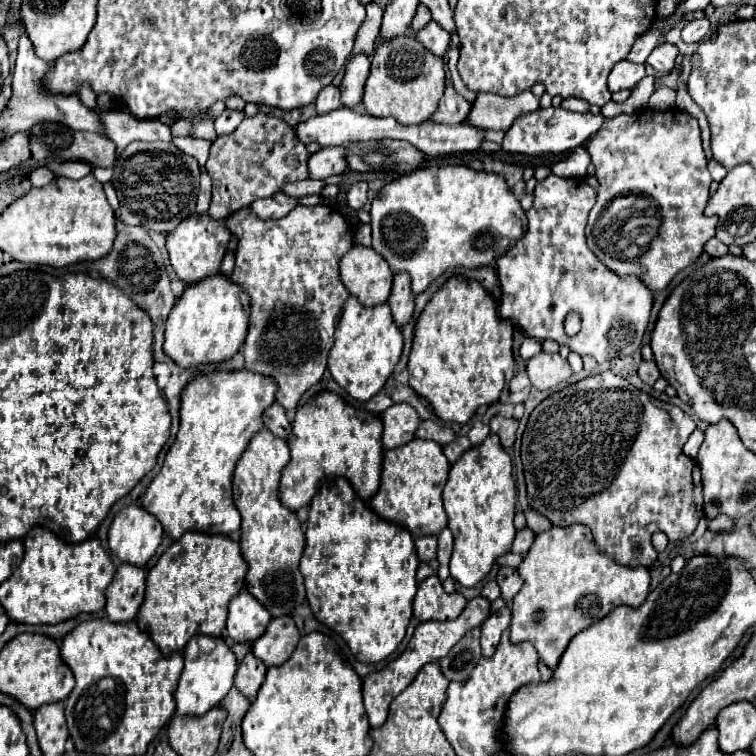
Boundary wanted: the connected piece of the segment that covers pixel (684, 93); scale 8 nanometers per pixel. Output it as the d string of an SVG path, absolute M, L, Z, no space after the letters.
M678 80L678 88L676 88L676 106L684 112L688 112L690 116L694 116L696 120L700 120L700 128L704 130L704 150L706 150L707 160L712 160L712 150L710 150L710 126L708 126L708 120L704 116L704 112L694 104L694 100L690 98L688 90L686 90L686 84L682 84Z

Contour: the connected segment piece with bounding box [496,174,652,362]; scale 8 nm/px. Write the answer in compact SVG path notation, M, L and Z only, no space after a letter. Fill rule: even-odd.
M550 174L546 180L538 182L536 188L534 188L534 204L532 208L526 212L526 218L528 218L528 230L526 234L522 236L522 240L518 240L504 256L500 256L496 260L496 270L498 270L498 282L500 282L500 288L502 288L502 300L500 300L500 316L504 320L510 320L514 324L518 324L530 338L536 338L536 340L554 340L558 342L560 346L568 346L572 352L584 356L584 354L590 354L592 358L596 358L596 362L606 362L606 360L614 360L614 358L622 358L622 356L630 356L634 350L640 348L642 344L642 336L644 336L644 330L648 326L648 318L650 318L650 310L652 310L652 292L642 284L640 278L634 278L634 276L618 276L616 272L612 272L610 268L606 268L594 254L592 250L588 248L586 244L586 236L584 236L584 228L586 228L586 220L588 220L588 212L590 208L594 206L596 202L596 190L584 180L584 178L560 178L560 176L554 176ZM568 312L580 312L582 314L582 328L576 336L566 336L564 332L564 318Z

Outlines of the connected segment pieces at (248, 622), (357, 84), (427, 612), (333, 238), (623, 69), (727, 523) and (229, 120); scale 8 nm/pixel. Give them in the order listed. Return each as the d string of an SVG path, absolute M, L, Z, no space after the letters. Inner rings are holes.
M240 590L228 604L226 634L234 642L254 642L264 634L270 618L268 610L250 592Z
M364 52L352 56L344 66L344 80L340 84L340 94L342 94L342 104L346 108L352 108L362 100L368 72L370 72L370 60Z
M434 574L418 584L414 596L414 616L420 622L428 620L454 620L462 614L466 598L462 594L446 594L440 578Z
M298 206L288 216L280 220L262 220L250 208L242 208L226 218L226 228L238 240L236 248L236 266L230 276L232 282L240 284L250 296L250 328L242 348L246 370L268 376L276 380L276 400L294 412L302 394L316 384L324 370L328 352L334 344L336 320L342 312L346 298L350 296L344 284L340 282L338 262L354 246L354 236L346 220L332 206Z
M622 60L620 64L616 64L616 68L612 68L612 72L608 76L608 88L610 88L610 92L632 90L644 76L646 76L644 64L634 64L634 62Z
M716 516L716 518L708 520L706 526L712 532L732 532L734 526L736 526L736 522L732 518L728 518L728 516Z
M224 110L218 118L216 118L216 132L218 136L224 136L224 134L232 134L238 124L244 120L244 112L238 112L238 110Z

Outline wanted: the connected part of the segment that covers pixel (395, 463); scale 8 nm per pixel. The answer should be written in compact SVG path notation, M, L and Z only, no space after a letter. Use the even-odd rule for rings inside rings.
M414 438L410 444L404 444L404 446L394 448L394 450L386 450L384 460L382 460L380 490L370 500L370 506L380 518L392 520L394 524L400 524L400 526L408 528L408 532L414 538L438 536L446 528L446 512L444 512L444 506L442 506L442 488L446 484L448 470L450 470L450 464L448 464L448 460L446 460L446 456L442 452L442 446L436 444L434 440Z

